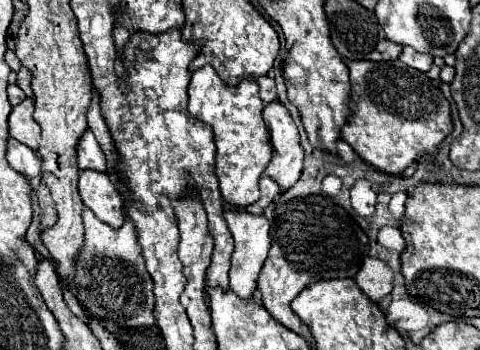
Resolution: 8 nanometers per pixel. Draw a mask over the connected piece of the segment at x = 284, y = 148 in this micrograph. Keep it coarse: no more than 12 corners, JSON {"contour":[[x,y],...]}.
{"contour":[[278,100],[264,106],[274,148],[266,174],[284,190],[298,182],[304,152]]}

